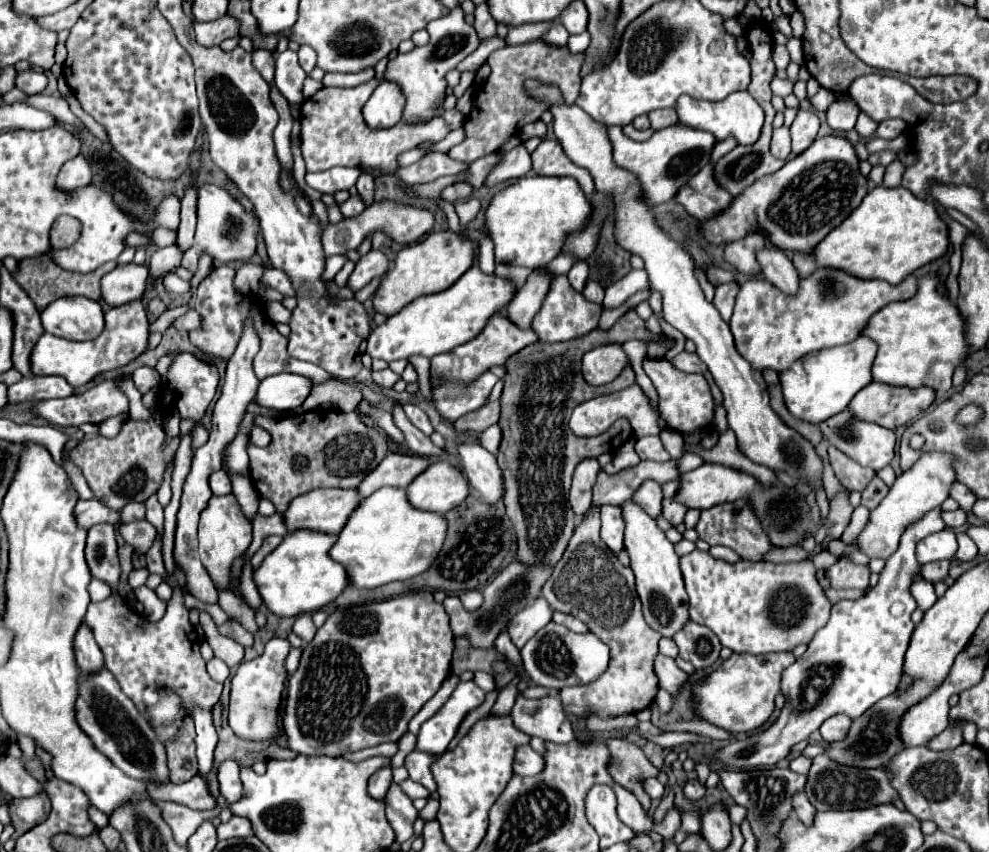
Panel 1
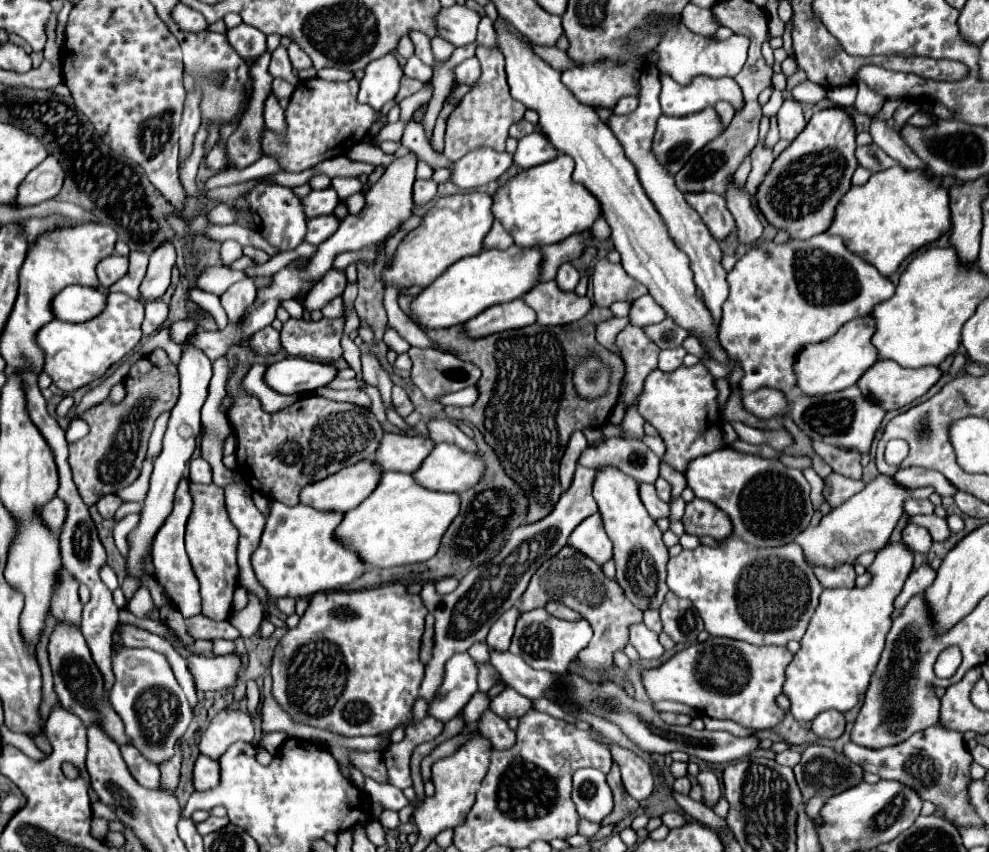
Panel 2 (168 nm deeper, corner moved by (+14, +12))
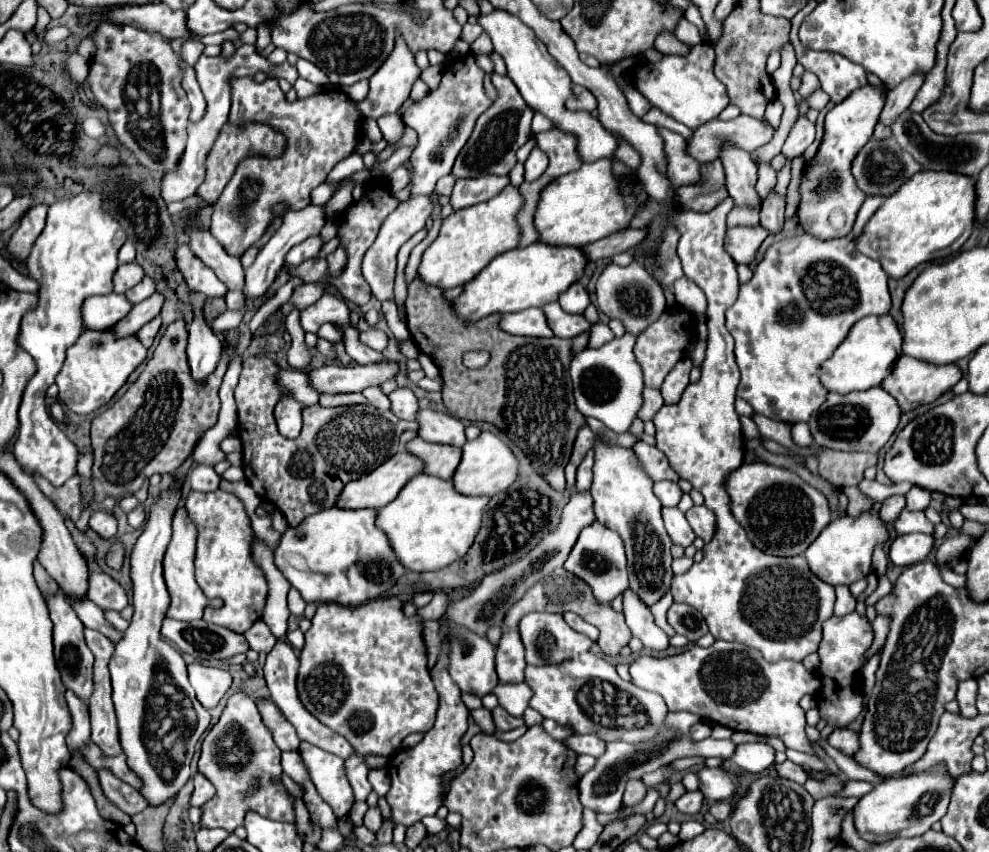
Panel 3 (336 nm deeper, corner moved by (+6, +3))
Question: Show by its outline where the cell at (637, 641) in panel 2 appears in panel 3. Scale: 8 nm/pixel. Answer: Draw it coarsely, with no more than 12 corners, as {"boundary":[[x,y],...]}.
{"boundary":[[632,590],[624,616],[648,650],[668,648],[666,632]]}

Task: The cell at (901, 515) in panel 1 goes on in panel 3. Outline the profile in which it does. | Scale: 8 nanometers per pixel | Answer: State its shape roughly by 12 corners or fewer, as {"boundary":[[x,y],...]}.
{"boundary":[[878,514],[836,518],[804,552],[830,586],[870,572],[888,538]]}

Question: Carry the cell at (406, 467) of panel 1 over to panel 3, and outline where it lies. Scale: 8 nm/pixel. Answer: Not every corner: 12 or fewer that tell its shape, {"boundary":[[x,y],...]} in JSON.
{"boundary":[[416,436],[406,444],[424,460],[424,472],[452,478],[462,448],[432,444]]}

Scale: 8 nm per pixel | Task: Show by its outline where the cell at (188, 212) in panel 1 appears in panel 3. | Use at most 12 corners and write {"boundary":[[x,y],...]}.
{"boundary":[[154,292],[110,330],[116,338],[136,334],[160,312],[164,296]]}

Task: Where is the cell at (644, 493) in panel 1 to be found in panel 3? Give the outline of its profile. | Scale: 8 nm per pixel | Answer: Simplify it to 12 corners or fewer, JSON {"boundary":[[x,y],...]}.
{"boundary":[[662,508],[666,530],[674,544],[694,542],[686,516],[678,508]]}

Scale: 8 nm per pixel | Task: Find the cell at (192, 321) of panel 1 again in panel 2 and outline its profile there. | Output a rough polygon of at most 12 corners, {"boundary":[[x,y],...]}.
{"boundary":[[164,301],[146,303],[142,333],[152,335],[168,319]]}

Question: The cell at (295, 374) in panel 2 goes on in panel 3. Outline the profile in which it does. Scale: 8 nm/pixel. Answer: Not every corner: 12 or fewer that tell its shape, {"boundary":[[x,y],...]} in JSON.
{"boundary":[[398,364],[322,366],[310,370],[320,394],[362,392],[394,380]]}

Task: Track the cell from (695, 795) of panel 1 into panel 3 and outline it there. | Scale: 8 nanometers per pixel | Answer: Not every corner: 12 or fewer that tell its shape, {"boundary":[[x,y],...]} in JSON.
{"boundary":[[686,792],[674,804],[682,814],[698,814],[704,796]]}

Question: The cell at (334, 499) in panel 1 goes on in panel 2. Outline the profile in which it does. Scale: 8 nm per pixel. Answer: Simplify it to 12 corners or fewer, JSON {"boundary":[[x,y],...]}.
{"boundary":[[370,461],[310,483],[300,503],[346,513],[380,479]]}

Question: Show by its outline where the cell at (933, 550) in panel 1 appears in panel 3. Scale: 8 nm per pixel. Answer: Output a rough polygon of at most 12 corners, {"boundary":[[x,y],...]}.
{"boundary":[[902,534],[890,544],[896,566],[922,562],[932,552],[928,534]]}

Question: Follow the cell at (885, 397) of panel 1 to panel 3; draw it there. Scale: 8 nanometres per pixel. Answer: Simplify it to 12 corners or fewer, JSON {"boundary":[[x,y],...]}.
{"boundary":[[900,356],[882,382],[902,412],[962,378],[956,364]]}

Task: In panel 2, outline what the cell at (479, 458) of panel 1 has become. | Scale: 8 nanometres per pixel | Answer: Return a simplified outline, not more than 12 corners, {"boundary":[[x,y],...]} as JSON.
{"boundary":[[430,419],[434,443],[452,443],[476,451],[474,439],[448,419]]}

